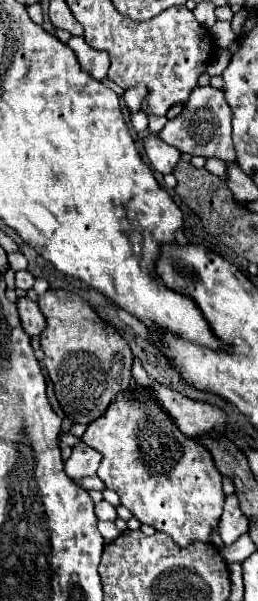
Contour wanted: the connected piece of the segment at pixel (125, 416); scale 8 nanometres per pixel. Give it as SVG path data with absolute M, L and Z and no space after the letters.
M135 382L115 398L103 418L87 426L81 438L103 456L97 476L107 488L119 494L121 504L129 508L141 524L169 534L179 546L187 546L193 540L209 542L209 534L217 530L225 502L221 490L223 478L207 450L199 450L189 436L179 434L163 410L155 410L151 402L143 400L127 406L125 398L133 394L133 388Z

